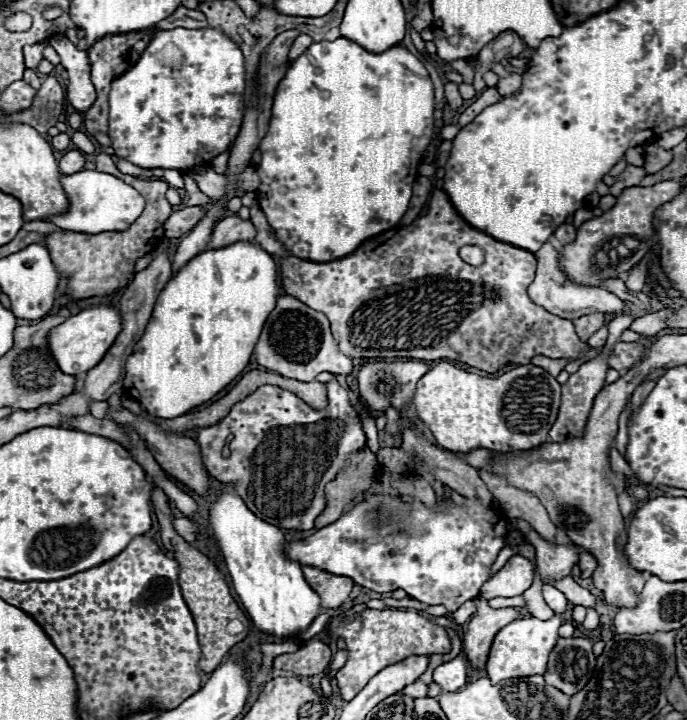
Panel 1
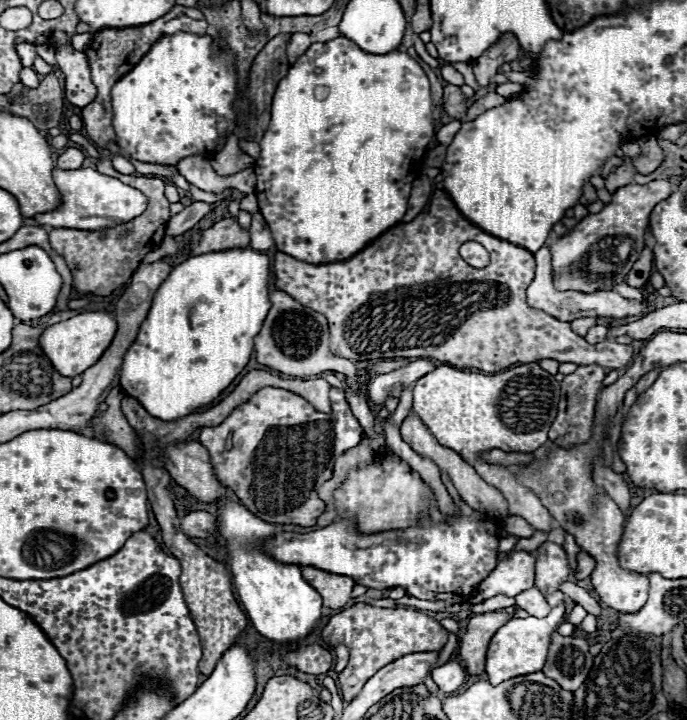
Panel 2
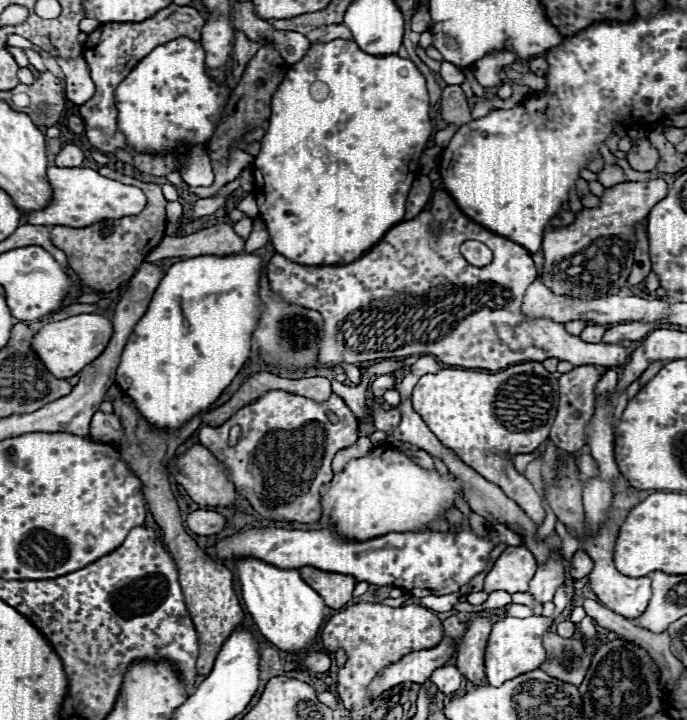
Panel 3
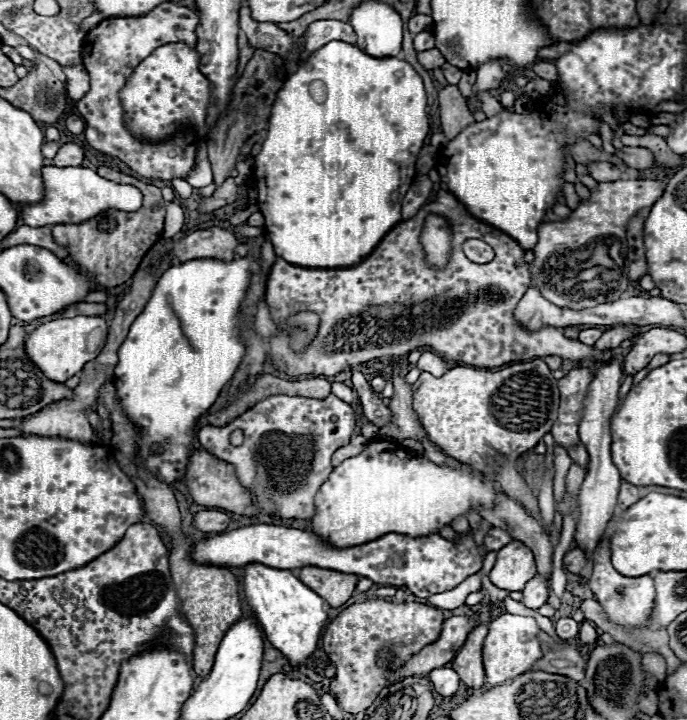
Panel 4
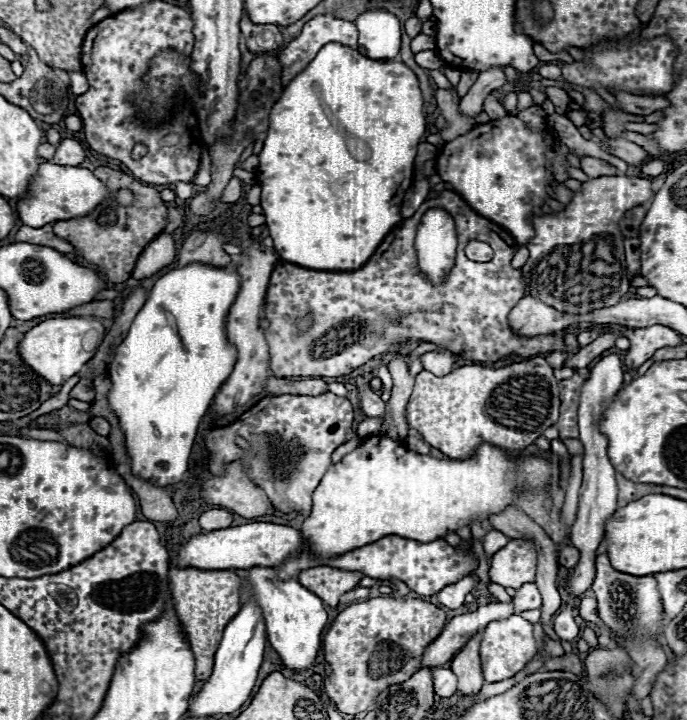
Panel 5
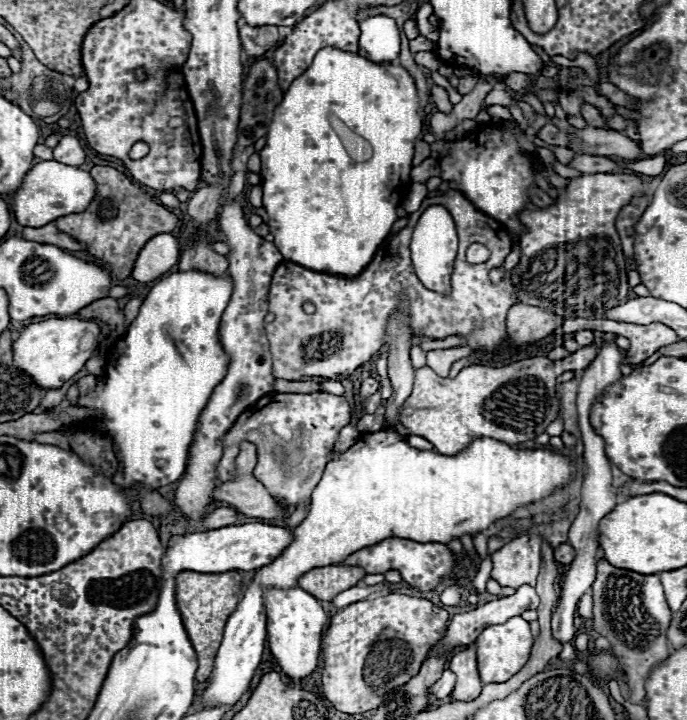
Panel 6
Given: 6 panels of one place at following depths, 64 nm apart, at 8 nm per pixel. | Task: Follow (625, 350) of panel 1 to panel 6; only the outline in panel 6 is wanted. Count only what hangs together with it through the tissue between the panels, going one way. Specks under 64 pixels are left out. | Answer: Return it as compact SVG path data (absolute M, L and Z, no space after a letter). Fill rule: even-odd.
M448 190L448 192L444 194L444 196L434 196L434 198L426 198L426 200L422 202L422 206L420 206L420 210L418 210L418 212L414 212L414 214L410 214L410 220L408 220L408 224L406 224L406 226L404 226L404 228L402 228L402 230L400 230L400 232L398 232L396 236L392 236L392 238L388 238L388 240L386 240L386 242L384 242L384 244L382 244L382 246L378 248L378 252L376 252L376 256L374 256L374 258L372 258L372 262L370 262L370 264L368 264L368 266L364 268L364 272L362 272L362 274L358 274L358 276L354 276L354 278L338 278L338 276L330 276L330 274L324 274L324 272L314 272L314 270L308 270L308 268L302 268L302 266L298 266L298 264L294 264L294 262L286 262L286 260L284 260L284 262L282 262L282 264L280 264L280 266L276 268L276 272L274 272L274 276L272 276L272 286L270 286L270 294L268 294L268 296L270 296L270 312L272 312L272 314L274 314L276 318L274 318L274 320L272 320L270 324L266 324L266 334L268 334L268 340L270 340L270 352L272 352L272 360L274 360L274 376L276 376L276 378L282 378L282 380L302 380L304 376L320 376L320 378L332 378L332 380L346 380L346 378L348 378L348 376L350 376L350 374L352 374L352 372L354 372L356 368L360 368L360 366L362 366L364 362L368 362L368 360L370 360L370 358L372 358L372 356L374 356L374 354L376 354L376 352L378 352L378 350L380 350L380 348L384 346L384 342L386 342L386 334L384 334L384 326L386 326L386 318L388 318L388 316L390 316L390 314L392 314L392 312L394 312L394 310L398 308L398 304L400 304L400 296L402 296L402 294L404 294L404 296L408 298L408 302L410 302L410 328L412 328L412 334L414 334L414 336L428 336L428 338L434 338L434 340L442 340L442 338L446 338L446 336L454 336L454 334L458 334L458 336L466 336L466 338L468 338L468 340L466 340L466 344L468 344L470 348L474 348L478 356L488 356L488 354L492 354L492 352L496 352L496 350L502 350L502 348L506 348L506 346L510 344L510 340L508 340L508 334L506 334L506 324L504 324L504 322L506 322L506 310L508 310L508 306L512 306L512 304L516 302L516 296L514 296L516 292L514 292L514 286L512 286L512 282L510 282L510 274L506 274L506 276L504 276L504 280L502 280L500 284L496 284L496 286L494 286L494 284L490 284L490 280L488 280L488 272L490 272L492 268L498 268L498 266L500 266L500 264L504 262L504 258L506 258L506 256L510 254L510 250L512 250L512 242L510 242L510 236L506 234L506 228L504 228L504 226L502 226L500 222L496 222L496 220L492 220L490 216L486 216L486 214L482 214L480 210L476 210L476 208L474 208L474 204L472 204L472 202L470 202L470 200L468 200L468 198L466 198L466 196L462 194L462 192L456 192L456 190ZM436 204L440 204L440 206L444 206L444 208L446 208L446 210L448 210L448 212L452 214L452 218L454 218L454 222L456 222L456 230L458 230L458 238L460 238L460 248L458 248L458 256L456 256L456 260L454 260L454 272L452 272L452 294L450 294L450 298L444 298L442 294L438 294L438 292L434 292L434 290L428 290L428 288L426 288L426 286L424 286L424 284L422 284L422 282L418 280L418 276L414 274L414 268L412 268L412 260L410 260L410 248L408 248L408 246L410 246L410 238L412 238L412 230L406 230L406 226L414 226L414 224L418 222L418 218L420 218L420 214L422 214L422 212L424 212L424 210L426 210L428 206L436 206ZM476 242L478 242L478 244L484 244L484 246L486 246L486 248L490 250L490 258L488 258L488 260L486 260L484 264L476 264L476 266L472 266L472 264L468 264L468 262L466 262L466 258L464 258L464 252L466 252L466 248L468 248L470 244L476 244ZM308 300L310 300L310 302L314 302L314 306L316 306L316 312L314 312L314 314L306 314L306 312L302 310L302 304L304 304L304 302L308 302Z

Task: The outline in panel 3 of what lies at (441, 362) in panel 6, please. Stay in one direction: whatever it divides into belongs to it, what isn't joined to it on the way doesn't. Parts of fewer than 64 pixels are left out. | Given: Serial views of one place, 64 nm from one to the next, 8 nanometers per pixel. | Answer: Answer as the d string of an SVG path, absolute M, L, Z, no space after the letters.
M428 354L420 356L420 360L410 368L410 372L418 374L418 376L430 374L430 372L434 372L434 370L442 370L442 366L440 366L440 362L438 362L434 356L428 356Z

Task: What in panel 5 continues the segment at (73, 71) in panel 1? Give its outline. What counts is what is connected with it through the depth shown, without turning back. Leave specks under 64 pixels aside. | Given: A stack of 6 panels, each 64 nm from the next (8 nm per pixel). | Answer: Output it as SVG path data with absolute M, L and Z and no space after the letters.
M70 72L70 80L72 80L70 88L72 88L72 92L76 96L80 96L80 94L84 94L88 90L88 80L86 80L86 76L82 72Z

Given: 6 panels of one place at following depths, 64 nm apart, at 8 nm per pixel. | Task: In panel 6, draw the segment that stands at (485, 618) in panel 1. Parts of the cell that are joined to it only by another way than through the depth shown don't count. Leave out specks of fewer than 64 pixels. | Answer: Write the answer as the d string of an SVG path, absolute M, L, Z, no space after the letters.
M470 644L466 650L456 652L450 658L448 668L456 674L456 686L452 690L452 700L474 700L476 696L480 696L482 690L482 682L478 676L478 668L476 668L476 644Z

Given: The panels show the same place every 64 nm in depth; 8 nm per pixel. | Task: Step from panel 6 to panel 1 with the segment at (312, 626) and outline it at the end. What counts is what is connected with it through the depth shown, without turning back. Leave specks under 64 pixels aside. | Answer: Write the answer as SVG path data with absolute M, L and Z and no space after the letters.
M230 484L218 490L208 520L220 542L232 586L254 626L276 638L304 632L320 614L320 596L304 580L302 564L286 558L282 530L252 514Z

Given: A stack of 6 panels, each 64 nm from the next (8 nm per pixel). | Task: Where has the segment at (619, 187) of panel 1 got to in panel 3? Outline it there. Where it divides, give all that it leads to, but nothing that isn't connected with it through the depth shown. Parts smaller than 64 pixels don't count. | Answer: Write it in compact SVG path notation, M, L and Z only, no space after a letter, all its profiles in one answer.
M604 166L602 170L596 172L596 178L598 178L598 182L600 182L604 188L610 188L610 186L620 184L620 182L626 180L620 166Z

